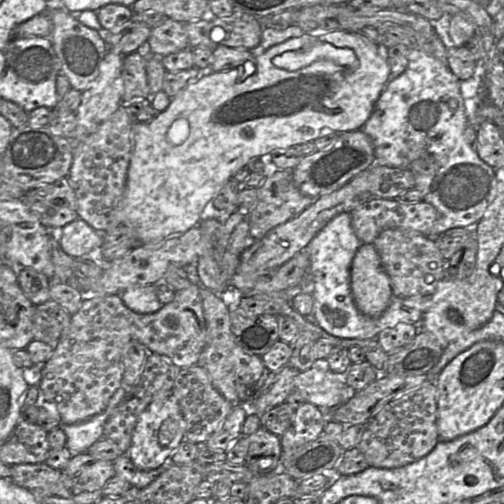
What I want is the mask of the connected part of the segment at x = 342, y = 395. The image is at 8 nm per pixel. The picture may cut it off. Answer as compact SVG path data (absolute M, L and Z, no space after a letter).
M312 367L298 372L294 380L294 391L300 392L306 402L321 410L332 411L349 401L356 393L342 376L329 369Z

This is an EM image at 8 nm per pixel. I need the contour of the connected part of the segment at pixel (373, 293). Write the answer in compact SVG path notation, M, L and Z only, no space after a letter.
M363 243L351 264L351 291L363 315L377 318L389 306L393 292L374 244Z

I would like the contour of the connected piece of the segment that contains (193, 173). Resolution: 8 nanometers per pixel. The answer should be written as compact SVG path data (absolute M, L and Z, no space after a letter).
M334 30L321 34L304 33L282 43L271 46L263 52L256 52L253 62L247 66L237 66L225 71L202 71L201 75L188 84L177 96L171 99L168 108L159 112L150 122L134 121L131 128L131 158L127 174L125 194L122 200L123 221L128 221L136 232L141 244L158 242L173 233L184 233L201 221L201 213L206 204L215 197L218 191L252 158L276 149L288 148L313 141L329 133L344 133L361 129L373 112L375 103L390 80L386 50L382 44L376 44L362 36L345 30Z

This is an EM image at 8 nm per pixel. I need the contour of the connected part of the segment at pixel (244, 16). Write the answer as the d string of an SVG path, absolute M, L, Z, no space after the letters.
M242 11L230 15L211 17L210 39L216 46L253 50L260 43L263 28L259 19Z

